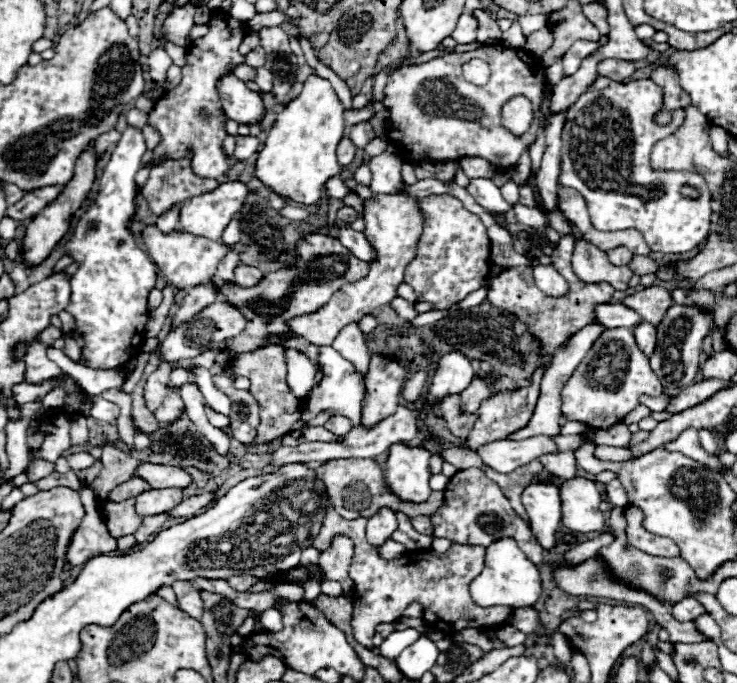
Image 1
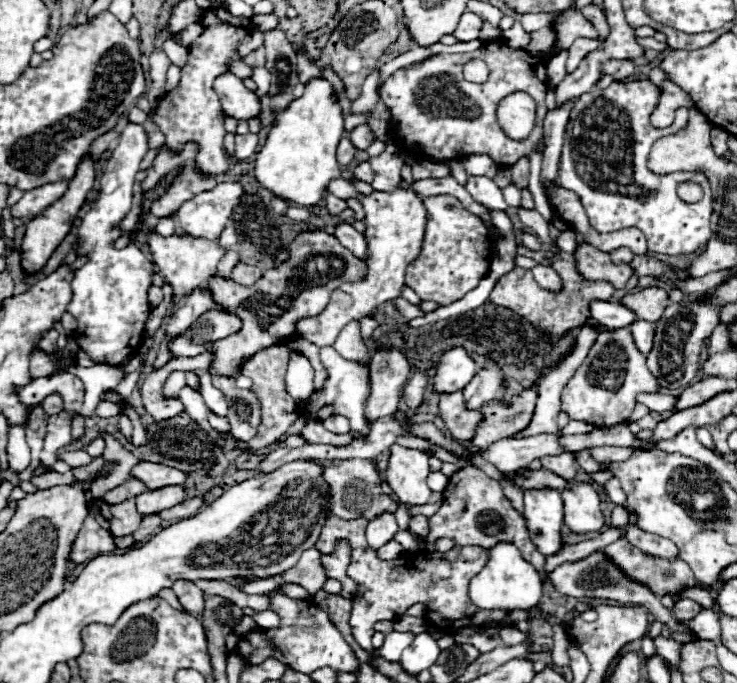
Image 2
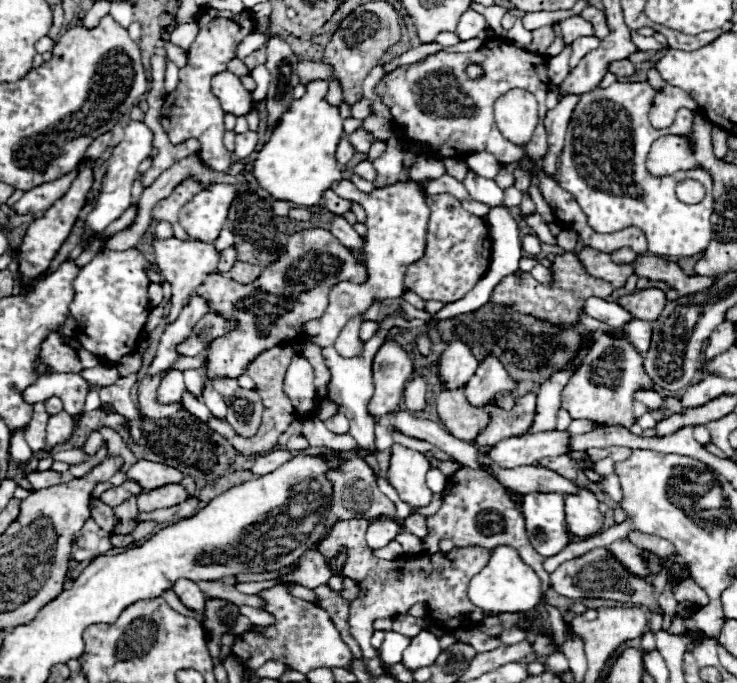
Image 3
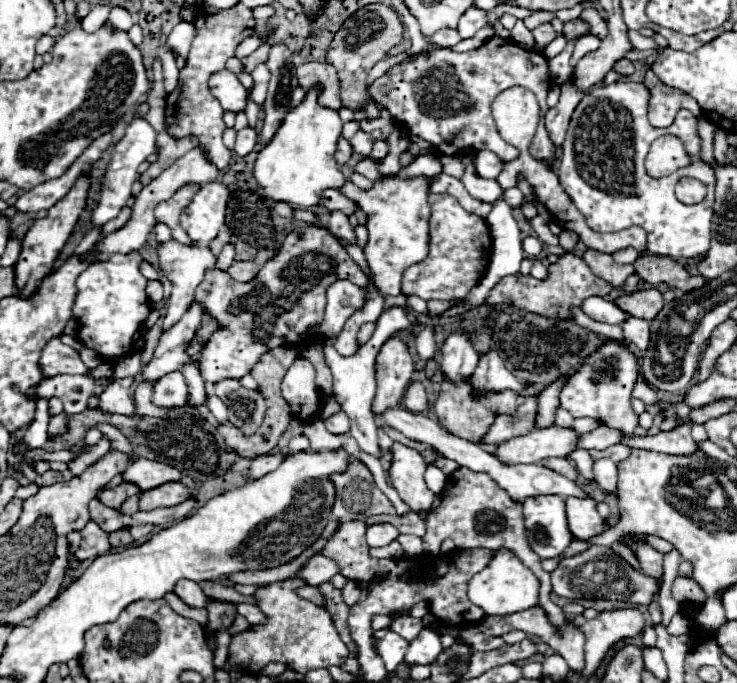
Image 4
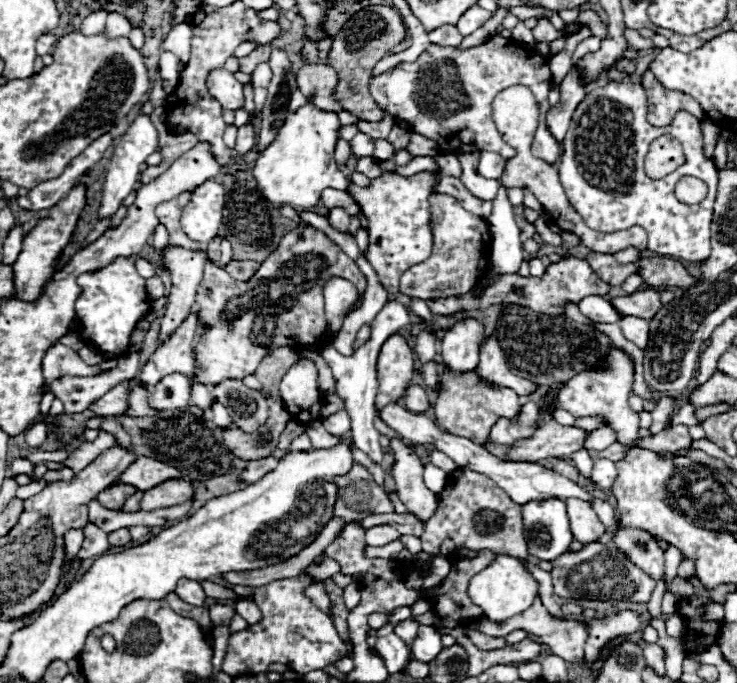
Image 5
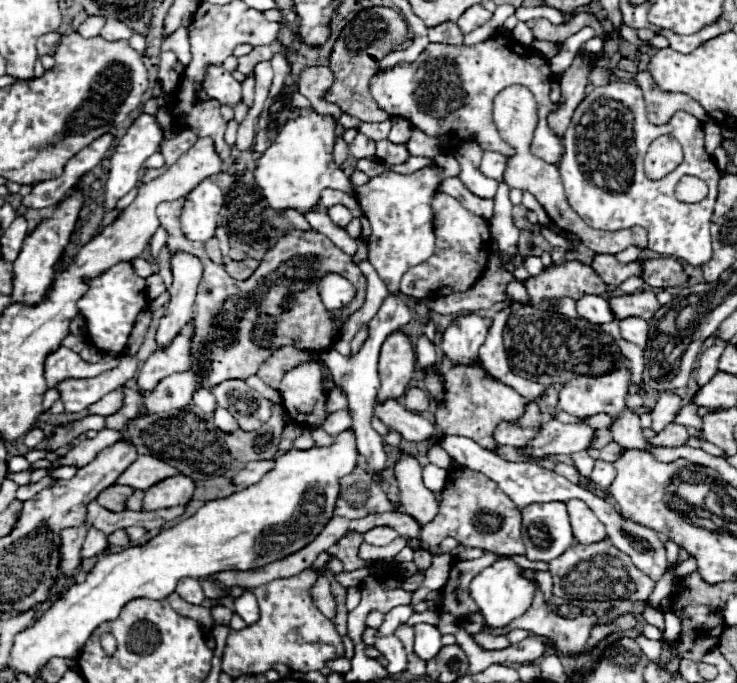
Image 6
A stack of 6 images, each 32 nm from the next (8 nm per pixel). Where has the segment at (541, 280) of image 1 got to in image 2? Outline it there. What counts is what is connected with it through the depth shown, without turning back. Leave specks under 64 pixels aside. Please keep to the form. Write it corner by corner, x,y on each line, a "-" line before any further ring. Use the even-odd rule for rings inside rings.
536,264
532,268
532,274
536,278
536,282
544,288
544,290
552,290
552,292
560,292
562,290
562,280
560,276
556,274
556,270
552,266
542,266
542,264

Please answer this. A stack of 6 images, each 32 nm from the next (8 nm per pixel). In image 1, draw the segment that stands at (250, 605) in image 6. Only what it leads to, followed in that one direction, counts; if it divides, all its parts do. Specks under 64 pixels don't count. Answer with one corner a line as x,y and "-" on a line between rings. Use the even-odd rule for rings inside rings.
276,610
262,612
262,624
264,624
268,630
272,630
272,632
280,632
280,630
282,630
282,616
276,618
274,614
276,614

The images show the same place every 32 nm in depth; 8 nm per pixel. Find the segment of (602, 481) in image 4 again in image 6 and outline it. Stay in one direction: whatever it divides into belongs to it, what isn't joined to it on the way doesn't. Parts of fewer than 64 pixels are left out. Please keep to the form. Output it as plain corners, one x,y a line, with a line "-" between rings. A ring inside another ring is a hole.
596,460
594,462
594,470
590,474
590,480
600,488
600,490
608,490
610,482
614,482
616,478
616,470
612,466
612,462
606,462
606,460

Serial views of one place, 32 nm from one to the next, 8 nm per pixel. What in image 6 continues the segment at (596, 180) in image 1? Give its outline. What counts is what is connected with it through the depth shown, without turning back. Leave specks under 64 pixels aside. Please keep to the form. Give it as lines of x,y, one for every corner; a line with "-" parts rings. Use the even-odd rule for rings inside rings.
610,82
594,88
576,108
562,140
564,152
558,170
572,210
596,230
616,232
642,226
648,232
650,250
686,260
692,266
706,264
712,258
710,222
720,170
704,152
704,132
700,128
702,122
684,110
678,112
678,116
672,116
672,120
664,126
650,124
646,118
646,102
638,84
-
662,134
670,134
682,144
684,162
666,178
650,180
644,176
644,154
650,142
-
682,176
702,178
710,188
708,196
698,204
684,204
676,200
674,188

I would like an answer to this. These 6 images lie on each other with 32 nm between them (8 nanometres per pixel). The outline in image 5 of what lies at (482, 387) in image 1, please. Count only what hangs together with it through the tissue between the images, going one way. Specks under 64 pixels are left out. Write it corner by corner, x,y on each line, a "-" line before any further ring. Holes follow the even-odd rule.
496,336
490,338
490,342
480,350
480,364
476,368
478,376
482,378
482,382
494,384
494,386
504,386
504,388
512,388
516,390
520,396
528,396
532,390
536,390
534,382
528,382
524,378
514,376
508,366
506,360
502,356
502,350
498,346

